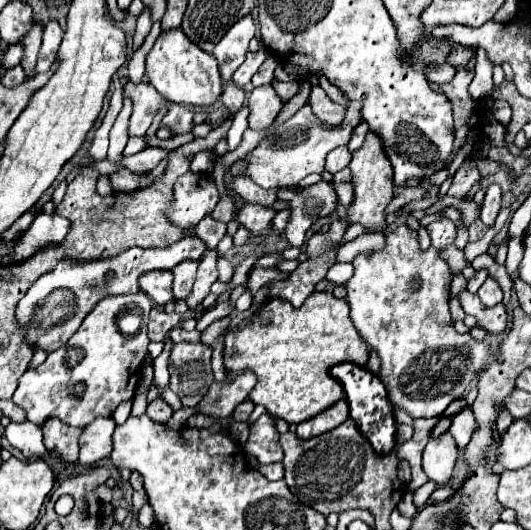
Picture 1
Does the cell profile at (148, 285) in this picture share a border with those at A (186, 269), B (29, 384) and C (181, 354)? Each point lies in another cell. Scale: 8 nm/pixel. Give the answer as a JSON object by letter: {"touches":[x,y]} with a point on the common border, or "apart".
{"A":{"touches":[172,284]},"B":{"touches":[147,296]},"C":"apart"}

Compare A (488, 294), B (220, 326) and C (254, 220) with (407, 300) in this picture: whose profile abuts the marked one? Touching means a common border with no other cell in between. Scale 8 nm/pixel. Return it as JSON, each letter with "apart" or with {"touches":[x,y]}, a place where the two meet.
{"A":"apart","B":"apart","C":"apart"}

